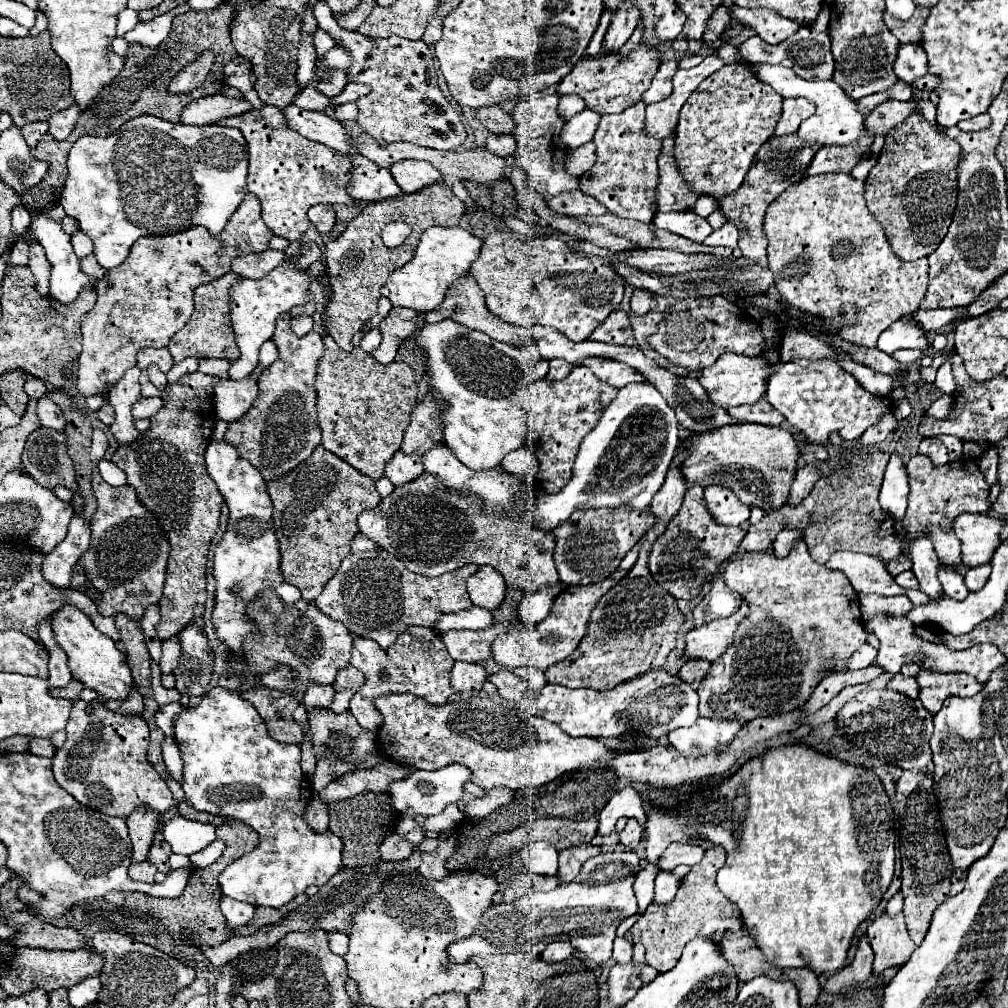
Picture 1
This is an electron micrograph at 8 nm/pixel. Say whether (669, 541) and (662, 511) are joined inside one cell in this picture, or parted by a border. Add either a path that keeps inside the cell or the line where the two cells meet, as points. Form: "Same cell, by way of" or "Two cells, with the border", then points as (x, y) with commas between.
Two cells, with the border (678, 600), (655, 581), (655, 578), (649, 571), (648, 560), (655, 541), (665, 532), (671, 519), (679, 512), (688, 486)

